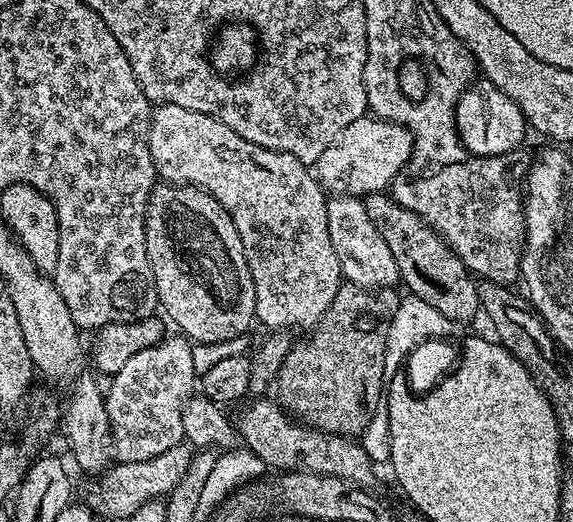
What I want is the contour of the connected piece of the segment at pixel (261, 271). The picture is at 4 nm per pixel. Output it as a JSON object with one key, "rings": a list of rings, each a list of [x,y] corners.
{"rings":[[[160,104],[153,109],[148,143],[150,160],[154,160],[156,173],[165,183],[205,190],[226,208],[230,220],[234,220],[254,280],[256,322],[269,326],[267,329],[272,332],[308,332],[320,323],[324,313],[332,307],[334,296],[341,293],[342,275],[326,224],[328,198],[324,187],[316,181],[315,173],[294,156],[250,144],[242,140],[234,128],[226,128],[222,120],[190,108],[178,108],[178,104]]]}

